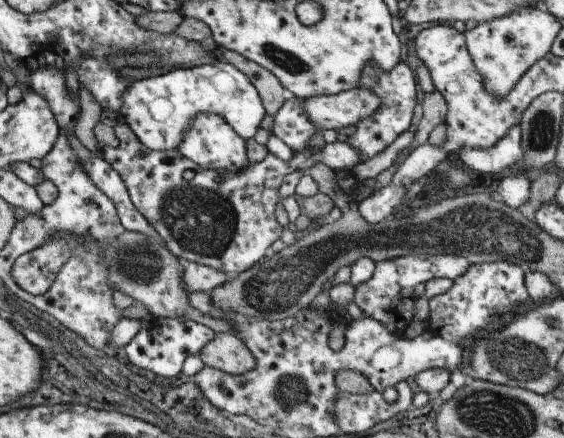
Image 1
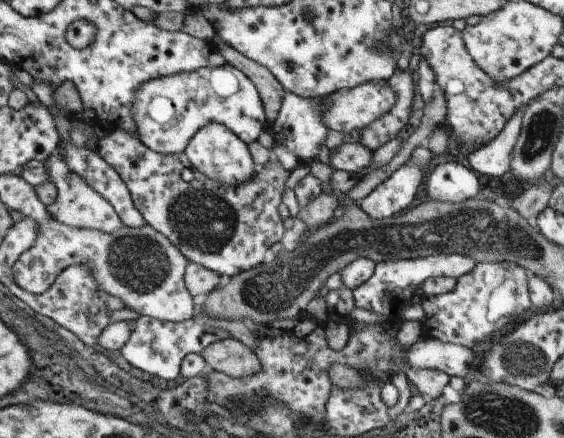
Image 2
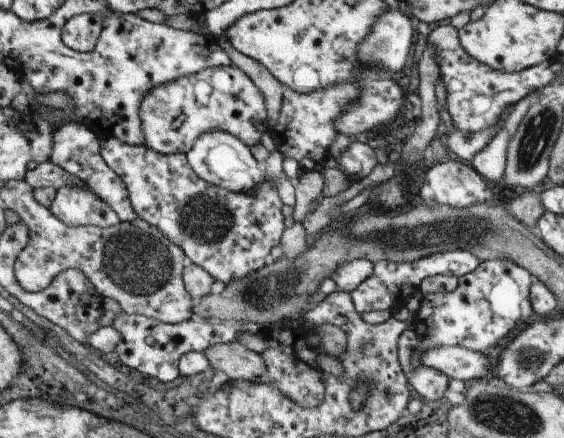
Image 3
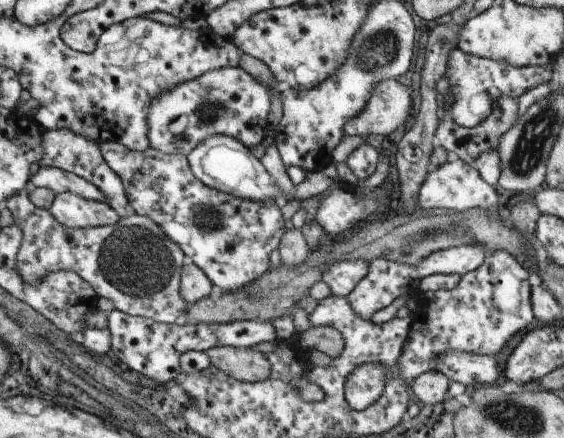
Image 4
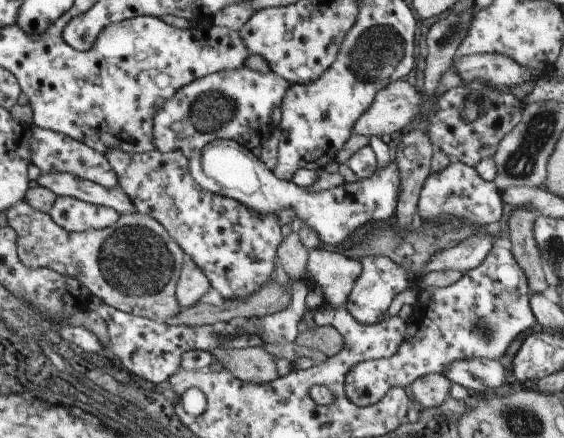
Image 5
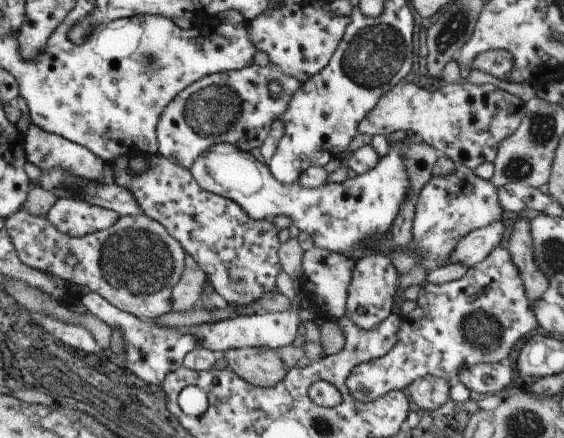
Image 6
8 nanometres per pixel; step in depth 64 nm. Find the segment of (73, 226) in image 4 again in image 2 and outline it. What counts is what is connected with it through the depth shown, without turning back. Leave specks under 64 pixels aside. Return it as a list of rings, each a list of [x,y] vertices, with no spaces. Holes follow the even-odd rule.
[[[53,152],[45,162],[45,168],[49,170],[51,182],[57,186],[57,198],[47,206],[47,212],[51,214],[51,218],[55,218],[57,222],[71,226],[71,228],[83,228],[83,230],[101,230],[105,234],[111,234],[115,230],[119,230],[123,226],[123,222],[119,220],[119,216],[115,214],[113,206],[99,194],[95,192],[91,186],[87,186],[77,174],[73,174],[63,158],[59,156],[59,152]]]

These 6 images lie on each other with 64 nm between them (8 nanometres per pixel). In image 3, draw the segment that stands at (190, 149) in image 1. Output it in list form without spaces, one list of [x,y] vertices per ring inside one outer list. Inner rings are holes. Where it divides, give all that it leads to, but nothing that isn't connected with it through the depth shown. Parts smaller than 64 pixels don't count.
[[[213,130],[213,132],[197,138],[195,144],[191,146],[191,150],[187,152],[187,162],[201,180],[205,180],[207,184],[213,184],[213,186],[221,186],[223,190],[233,192],[233,194],[255,192],[263,182],[267,182],[267,176],[265,176],[261,164],[253,158],[249,146],[245,146],[241,140],[237,140],[235,136],[221,132],[221,130]]]

